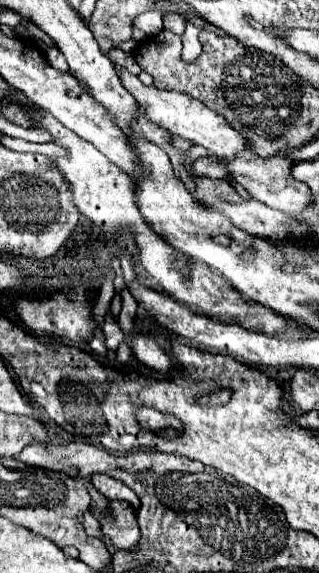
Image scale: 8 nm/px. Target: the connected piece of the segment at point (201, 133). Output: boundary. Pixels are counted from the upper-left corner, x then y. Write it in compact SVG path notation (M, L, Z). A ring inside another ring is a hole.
M115 64L115 72L121 80L121 84L133 94L133 98L139 102L139 106L145 110L145 118L157 126L161 126L163 130L181 136L193 144L199 144L203 148L207 148L211 154L217 156L235 156L241 150L249 150L247 140L237 134L237 130L233 130L225 118L221 118L217 112L205 108L205 104L201 104L199 100L193 100L191 96L185 96L181 92L171 92L171 90L159 90L155 86L145 86L135 74L131 74L127 68Z

